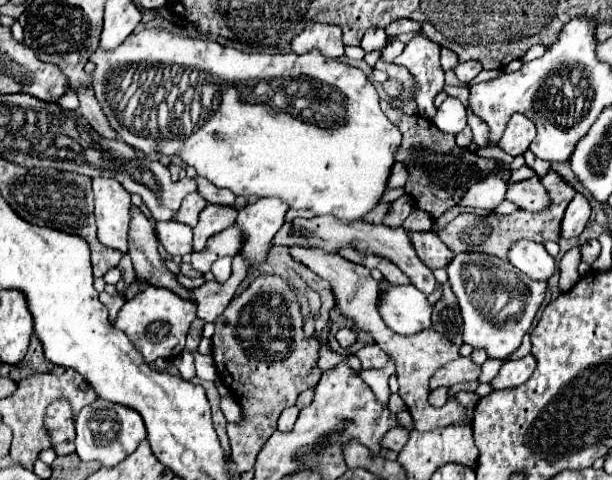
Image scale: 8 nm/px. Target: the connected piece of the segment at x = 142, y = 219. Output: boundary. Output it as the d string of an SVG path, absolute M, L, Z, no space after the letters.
M132 205L132 223L130 223L130 235L128 235L128 255L132 257L132 265L138 277L150 281L152 285L162 285L172 291L176 291L180 297L188 297L188 289L184 289L176 277L162 265L160 253L158 253L158 239L154 233L152 223L148 217L140 211L140 207Z

